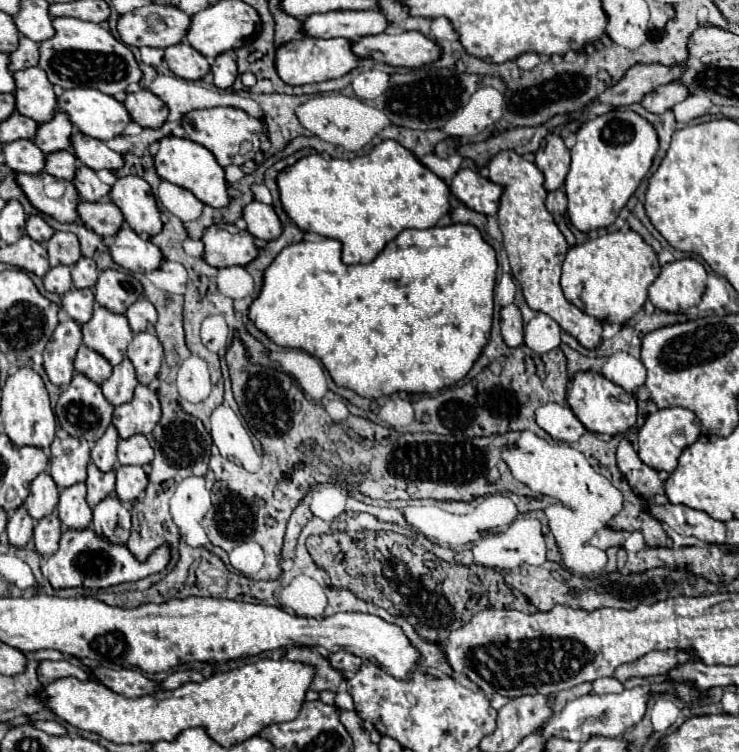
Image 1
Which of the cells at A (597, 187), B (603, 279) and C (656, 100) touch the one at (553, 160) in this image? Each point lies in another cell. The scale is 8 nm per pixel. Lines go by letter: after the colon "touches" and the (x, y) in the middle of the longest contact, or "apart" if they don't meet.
A: touches (569, 166)
B: apart
C: apart

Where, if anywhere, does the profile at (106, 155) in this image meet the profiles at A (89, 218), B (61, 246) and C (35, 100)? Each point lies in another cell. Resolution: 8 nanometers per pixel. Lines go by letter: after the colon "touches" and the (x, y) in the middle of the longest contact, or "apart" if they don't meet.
A: apart
B: apart
C: apart

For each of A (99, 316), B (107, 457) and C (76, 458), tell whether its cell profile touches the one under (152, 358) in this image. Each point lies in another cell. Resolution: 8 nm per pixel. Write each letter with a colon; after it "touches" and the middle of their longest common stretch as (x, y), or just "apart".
A: touches (128, 344)
B: apart
C: apart

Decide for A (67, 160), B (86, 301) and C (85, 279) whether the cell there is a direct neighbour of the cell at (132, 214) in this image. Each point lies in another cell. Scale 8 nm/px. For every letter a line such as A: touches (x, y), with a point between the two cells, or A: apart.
A: apart
B: apart
C: apart

